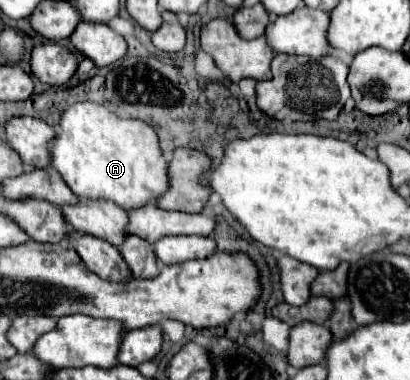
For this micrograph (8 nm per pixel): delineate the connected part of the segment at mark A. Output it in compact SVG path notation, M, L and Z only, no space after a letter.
M75 103L61 113L57 137L49 145L51 167L63 177L77 197L101 197L119 207L139 207L155 201L167 189L167 161L161 155L157 133L151 125L139 119L121 119L99 103Z

